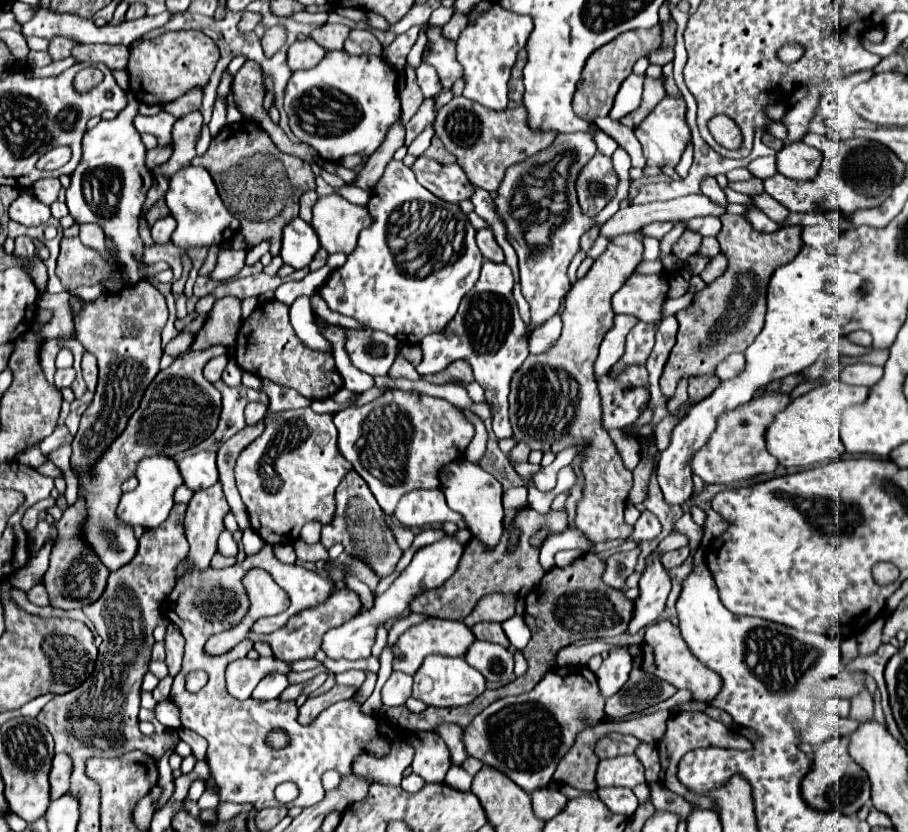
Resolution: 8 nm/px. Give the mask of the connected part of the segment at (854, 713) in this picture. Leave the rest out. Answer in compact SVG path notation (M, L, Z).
M863 690L861 694L851 698L851 714L849 716L853 720L873 718L873 698L871 698L871 694L867 690Z

